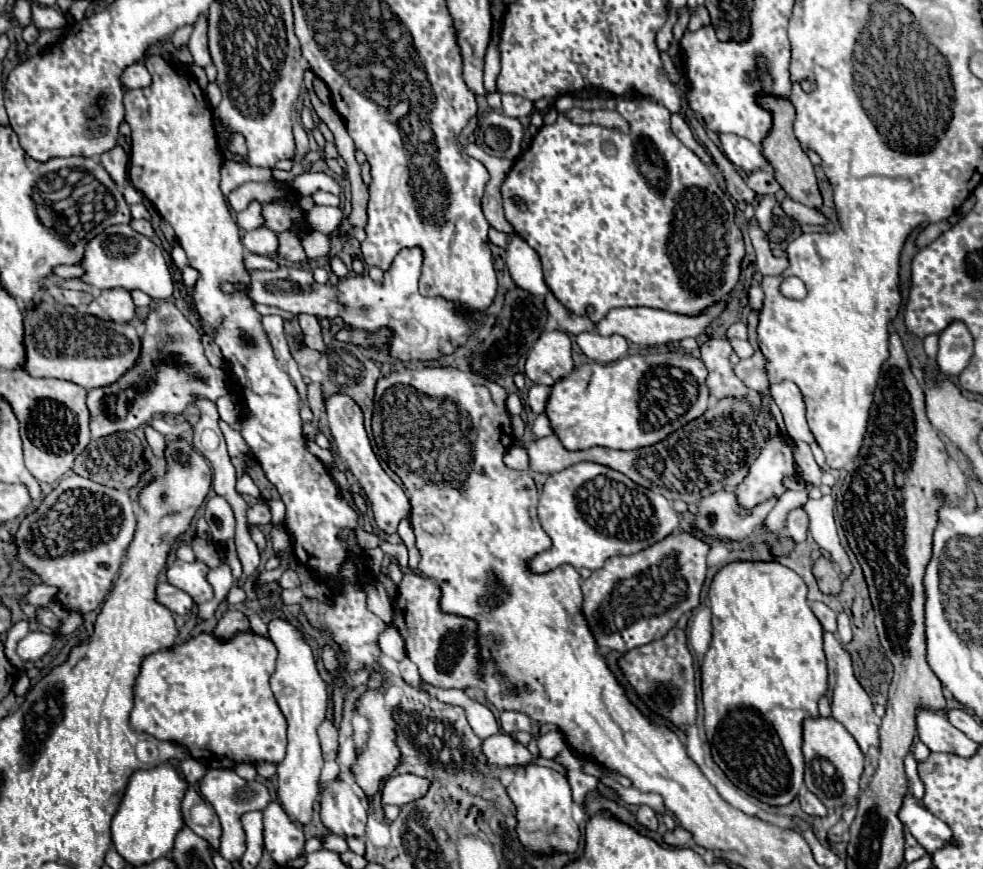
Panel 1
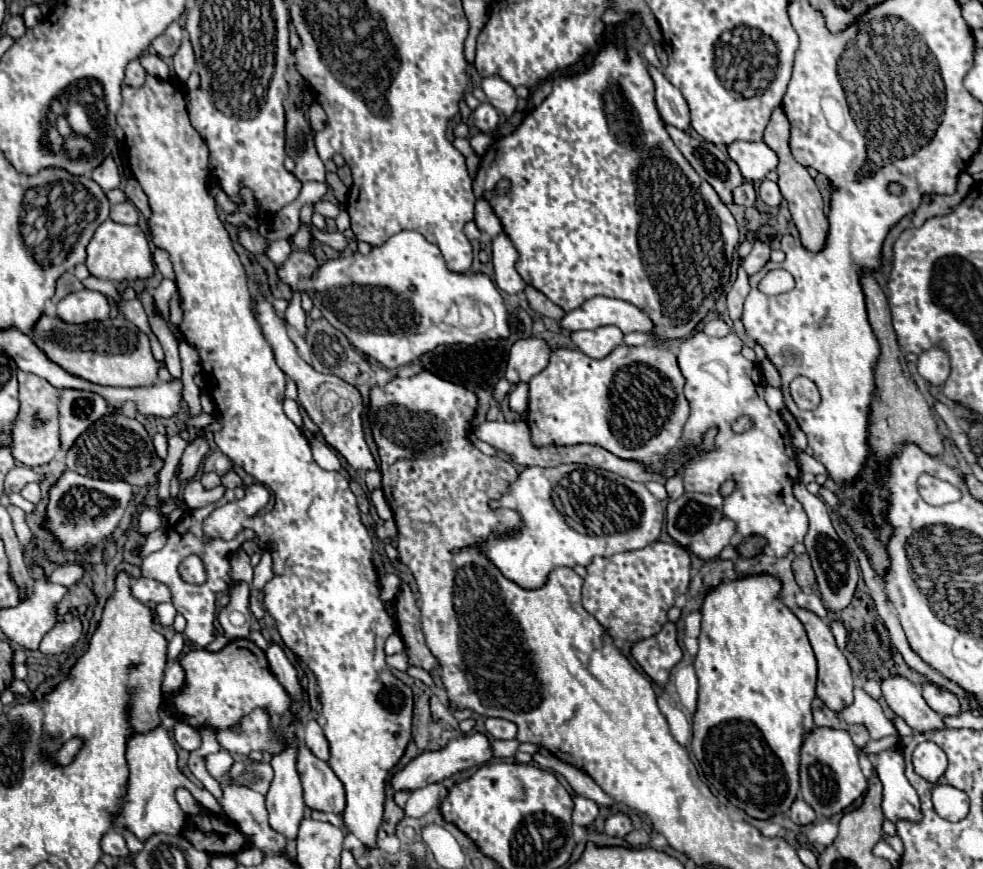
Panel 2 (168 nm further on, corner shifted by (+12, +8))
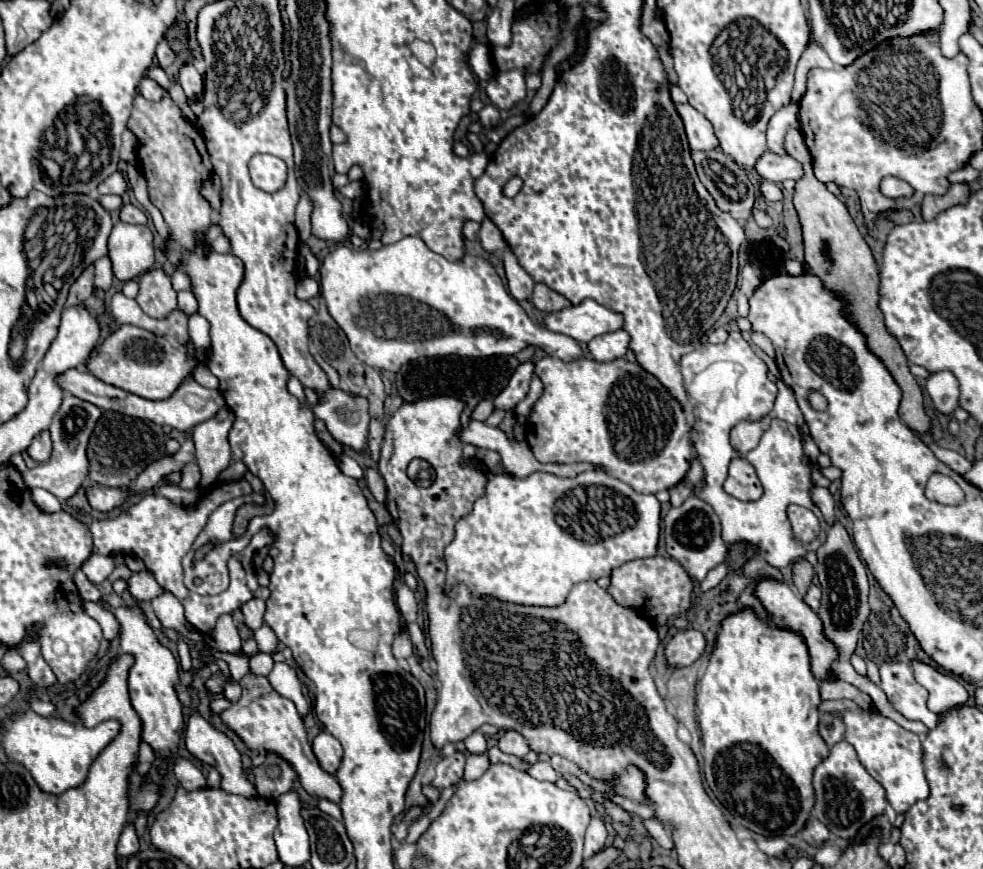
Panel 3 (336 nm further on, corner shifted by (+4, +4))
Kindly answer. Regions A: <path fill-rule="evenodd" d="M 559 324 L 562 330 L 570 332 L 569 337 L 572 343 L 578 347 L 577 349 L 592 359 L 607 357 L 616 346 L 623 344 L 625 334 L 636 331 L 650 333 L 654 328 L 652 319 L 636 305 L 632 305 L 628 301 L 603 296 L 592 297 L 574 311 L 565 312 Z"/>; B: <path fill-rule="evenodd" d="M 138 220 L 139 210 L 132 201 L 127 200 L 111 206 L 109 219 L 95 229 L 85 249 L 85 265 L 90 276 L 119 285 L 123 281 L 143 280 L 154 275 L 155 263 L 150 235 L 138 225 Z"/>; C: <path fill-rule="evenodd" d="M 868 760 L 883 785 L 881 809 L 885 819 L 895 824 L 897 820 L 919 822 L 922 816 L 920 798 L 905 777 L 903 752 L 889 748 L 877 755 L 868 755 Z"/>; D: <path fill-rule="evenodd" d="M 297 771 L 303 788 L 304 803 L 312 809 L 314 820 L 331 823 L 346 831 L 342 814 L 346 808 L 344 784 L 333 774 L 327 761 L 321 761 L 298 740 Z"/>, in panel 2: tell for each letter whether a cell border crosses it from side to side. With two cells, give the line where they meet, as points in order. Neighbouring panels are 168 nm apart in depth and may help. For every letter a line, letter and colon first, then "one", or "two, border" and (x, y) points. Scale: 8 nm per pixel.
A: two, border (570, 332), (611, 324), (617, 326), (625, 333)
B: two, border (109, 219), (111, 218), (124, 224), (137, 224)
C: one
D: two, border (312, 810), (334, 812), (340, 816)

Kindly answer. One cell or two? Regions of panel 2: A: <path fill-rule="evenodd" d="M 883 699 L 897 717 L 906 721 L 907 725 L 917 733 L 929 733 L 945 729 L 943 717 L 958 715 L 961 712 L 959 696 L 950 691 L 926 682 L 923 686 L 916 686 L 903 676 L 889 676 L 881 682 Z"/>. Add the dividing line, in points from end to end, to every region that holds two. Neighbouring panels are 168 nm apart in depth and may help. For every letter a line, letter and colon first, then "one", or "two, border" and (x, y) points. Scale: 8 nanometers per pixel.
A: two, border (921, 687), (921, 695), (925, 702), (942, 717)

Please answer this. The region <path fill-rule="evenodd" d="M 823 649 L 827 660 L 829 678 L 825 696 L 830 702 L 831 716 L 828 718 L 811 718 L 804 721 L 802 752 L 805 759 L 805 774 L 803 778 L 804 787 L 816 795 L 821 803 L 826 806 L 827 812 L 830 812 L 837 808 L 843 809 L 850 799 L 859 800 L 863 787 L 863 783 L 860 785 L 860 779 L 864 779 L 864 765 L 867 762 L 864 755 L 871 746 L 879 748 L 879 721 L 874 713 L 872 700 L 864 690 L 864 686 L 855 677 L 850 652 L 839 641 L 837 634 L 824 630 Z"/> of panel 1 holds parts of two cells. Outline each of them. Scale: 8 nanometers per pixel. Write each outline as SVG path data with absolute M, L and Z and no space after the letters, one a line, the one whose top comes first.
M825 630L823 633L823 649L827 660L829 678L825 696L830 702L831 717L846 727L846 730L856 739L856 743L864 754L868 752L871 746L879 748L879 721L874 713L872 700L864 690L864 686L855 677L850 652L839 641L837 634Z
M831 716L806 719L803 724L802 752L805 759L804 787L820 799L827 812L843 809L850 799L859 800L863 787L860 779L864 779L867 761L856 739L844 725Z

